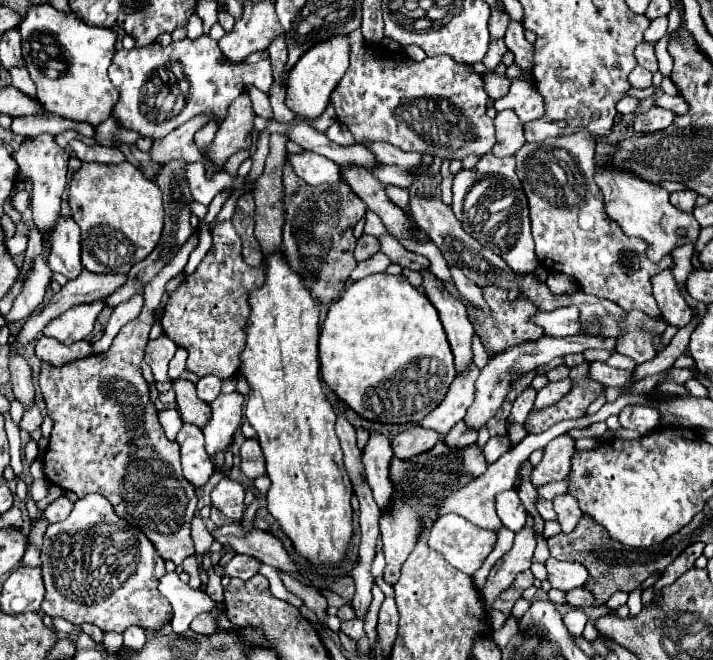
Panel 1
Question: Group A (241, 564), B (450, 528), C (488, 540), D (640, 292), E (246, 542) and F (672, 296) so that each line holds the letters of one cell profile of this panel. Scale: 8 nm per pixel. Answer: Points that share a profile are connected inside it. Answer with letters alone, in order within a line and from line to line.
A
B C
D
E
F

